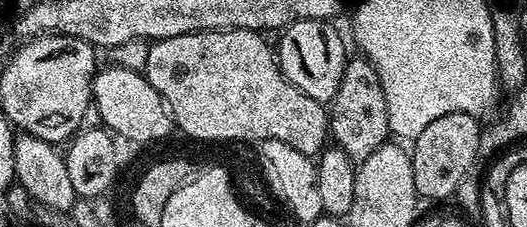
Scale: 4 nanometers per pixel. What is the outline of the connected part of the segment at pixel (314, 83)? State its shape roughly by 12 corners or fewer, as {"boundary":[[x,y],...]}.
{"boundary":[[334,22],[282,28],[277,58],[301,93],[324,105],[349,58]]}

